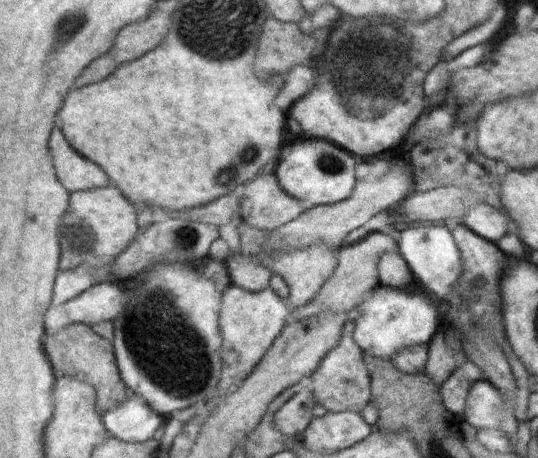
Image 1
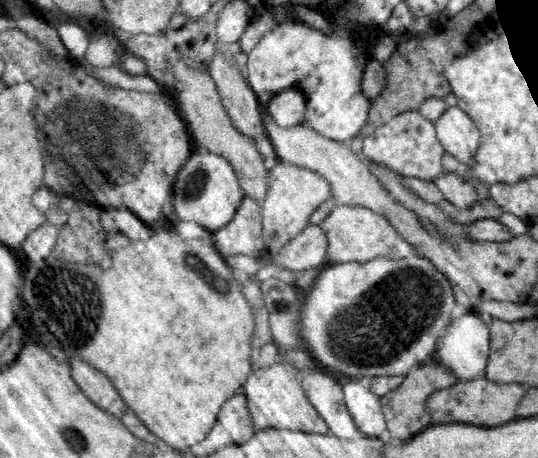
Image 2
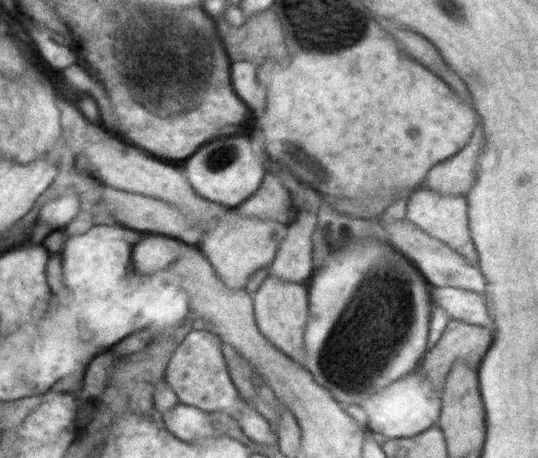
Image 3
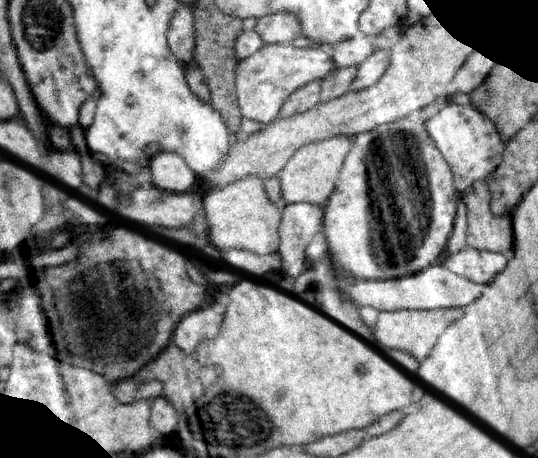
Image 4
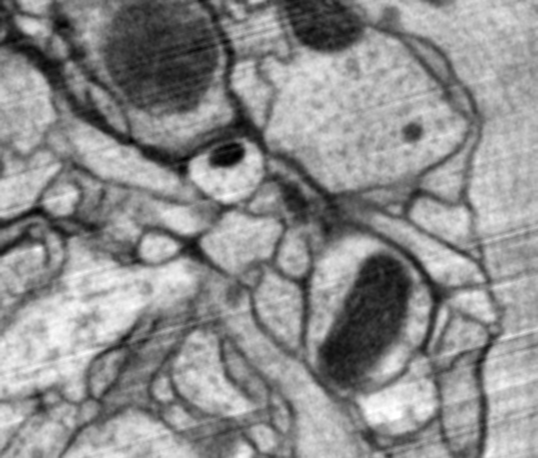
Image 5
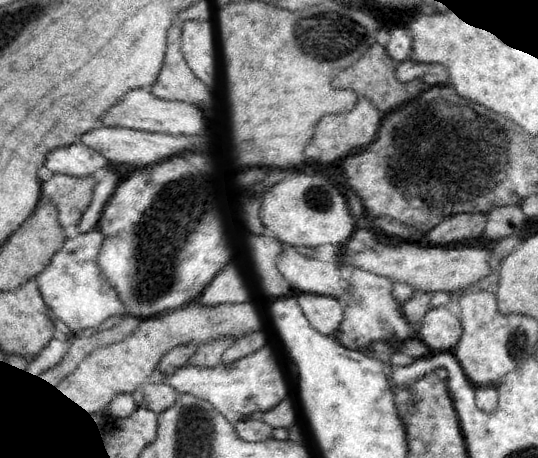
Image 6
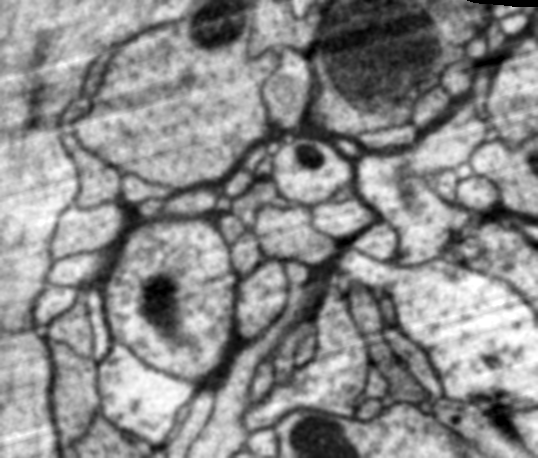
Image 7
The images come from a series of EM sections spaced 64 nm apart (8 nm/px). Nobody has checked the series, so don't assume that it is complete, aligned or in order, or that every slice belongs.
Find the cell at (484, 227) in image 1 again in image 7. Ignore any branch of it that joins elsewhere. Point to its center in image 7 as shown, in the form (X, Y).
(476, 193)

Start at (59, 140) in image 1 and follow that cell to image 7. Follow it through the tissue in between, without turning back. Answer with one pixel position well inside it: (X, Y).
(102, 185)

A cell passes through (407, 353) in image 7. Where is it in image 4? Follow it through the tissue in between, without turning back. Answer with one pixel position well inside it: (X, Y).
(180, 35)

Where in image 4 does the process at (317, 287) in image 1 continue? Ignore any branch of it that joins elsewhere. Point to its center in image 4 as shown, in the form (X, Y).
(241, 215)

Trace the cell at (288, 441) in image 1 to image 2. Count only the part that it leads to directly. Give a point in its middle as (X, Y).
(481, 210)

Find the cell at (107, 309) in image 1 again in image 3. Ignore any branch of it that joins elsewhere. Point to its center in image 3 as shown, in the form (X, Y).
(459, 304)

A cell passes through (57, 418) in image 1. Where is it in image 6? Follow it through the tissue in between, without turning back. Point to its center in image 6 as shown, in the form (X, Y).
(25, 257)

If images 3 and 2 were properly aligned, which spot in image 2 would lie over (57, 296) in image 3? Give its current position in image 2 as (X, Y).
(313, 12)

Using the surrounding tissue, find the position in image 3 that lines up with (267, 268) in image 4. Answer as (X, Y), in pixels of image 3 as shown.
(285, 208)

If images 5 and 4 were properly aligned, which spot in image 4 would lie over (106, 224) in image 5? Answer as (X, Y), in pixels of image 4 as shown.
(114, 173)

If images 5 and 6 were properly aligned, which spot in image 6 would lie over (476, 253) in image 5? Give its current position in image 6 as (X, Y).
(108, 121)

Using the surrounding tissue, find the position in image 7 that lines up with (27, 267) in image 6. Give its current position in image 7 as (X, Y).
(86, 411)

